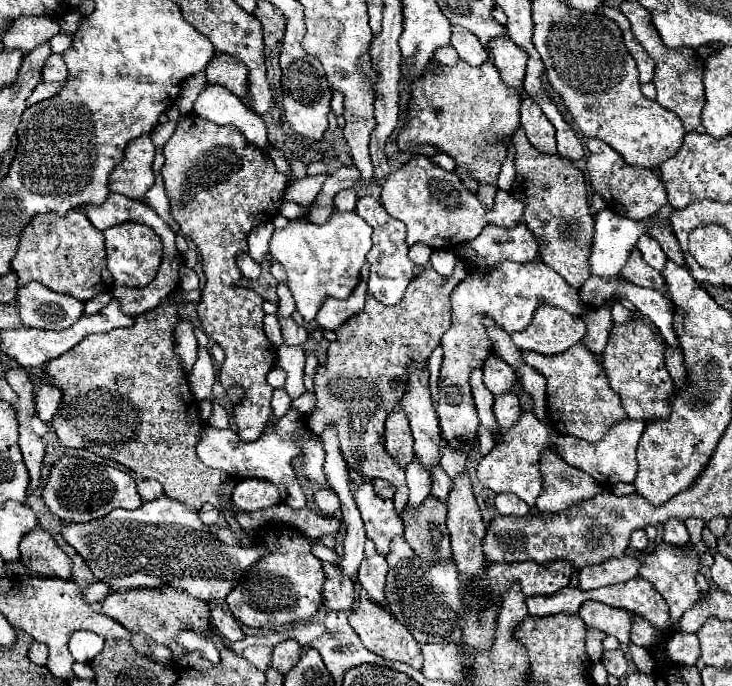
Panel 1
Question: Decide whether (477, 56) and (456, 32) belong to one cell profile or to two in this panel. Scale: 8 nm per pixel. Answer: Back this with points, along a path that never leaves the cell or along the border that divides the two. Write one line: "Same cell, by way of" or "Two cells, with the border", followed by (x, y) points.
Same cell, by way of (465, 45)

